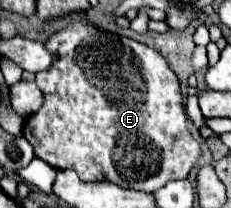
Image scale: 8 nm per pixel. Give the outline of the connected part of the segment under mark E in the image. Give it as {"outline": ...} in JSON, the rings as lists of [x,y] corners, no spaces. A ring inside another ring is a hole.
{"outline":[[[87,18],[83,20],[75,20],[71,22],[67,28],[55,32],[47,42],[45,46],[57,54],[53,66],[47,70],[47,72],[39,72],[35,82],[37,86],[41,88],[41,92],[45,94],[45,102],[43,106],[31,114],[27,120],[25,120],[25,126],[23,126],[23,134],[25,138],[29,140],[29,144],[35,148],[35,156],[45,160],[49,166],[53,168],[69,168],[69,170],[75,170],[79,174],[79,178],[83,182],[103,182],[103,180],[109,180],[109,182],[115,182],[123,188],[129,188],[129,190],[145,190],[145,192],[155,192],[159,188],[163,188],[163,184],[171,182],[171,180],[179,180],[179,178],[187,178],[189,170],[193,168],[193,164],[201,158],[201,146],[199,142],[193,138],[191,130],[189,130],[189,120],[187,120],[187,114],[183,110],[183,100],[181,100],[181,90],[179,90],[179,80],[177,76],[173,74],[173,70],[169,68],[169,64],[165,62],[165,58],[155,50],[155,48],[149,48],[133,38],[127,38],[127,36],[117,36],[115,34],[115,40],[111,40],[113,34],[107,32],[107,30],[101,30],[97,28],[95,24],[91,24]]]}

